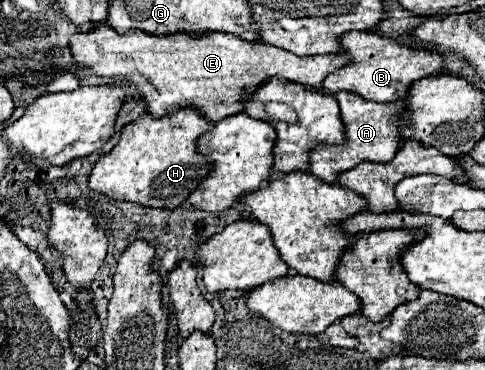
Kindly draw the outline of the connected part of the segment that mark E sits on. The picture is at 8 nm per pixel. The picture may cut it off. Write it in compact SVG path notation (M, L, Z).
M105 22L95 24L89 32L77 32L69 44L69 50L75 58L75 72L89 72L97 76L121 78L133 84L139 90L139 102L147 108L147 114L153 118L163 118L175 114L177 110L197 110L209 122L219 122L227 116L239 114L243 110L243 98L247 90L253 92L261 82L283 76L285 80L299 82L303 86L319 88L323 78L337 68L345 66L349 58L343 54L323 54L323 56L297 56L293 52L285 52L277 46L259 44L259 42L245 42L237 36L229 36L225 32L205 32L205 36L185 36L185 32L177 32L173 36L153 36L141 30L117 34Z

